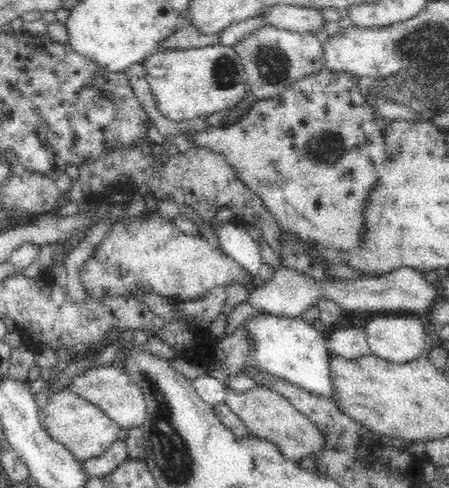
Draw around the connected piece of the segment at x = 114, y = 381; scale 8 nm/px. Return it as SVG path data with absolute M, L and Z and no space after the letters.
M115 364L109 366L90 367L83 374L72 376L67 388L72 388L78 396L85 397L92 404L102 409L118 426L131 429L140 427L147 415L144 392L140 385L132 380L128 372L117 368Z

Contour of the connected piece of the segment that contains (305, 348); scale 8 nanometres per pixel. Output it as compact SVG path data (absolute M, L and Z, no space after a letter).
M264 312L250 316L244 325L251 338L251 365L315 395L336 400L329 375L330 350L327 347L327 335L320 333L314 325L306 324L301 317L278 317Z

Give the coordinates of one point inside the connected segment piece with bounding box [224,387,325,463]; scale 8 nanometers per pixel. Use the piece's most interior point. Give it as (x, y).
(268, 415)

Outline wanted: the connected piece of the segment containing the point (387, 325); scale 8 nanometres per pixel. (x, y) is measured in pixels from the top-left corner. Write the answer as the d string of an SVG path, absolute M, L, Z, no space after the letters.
M374 316L364 331L371 354L394 364L424 356L429 346L427 330L416 316Z

